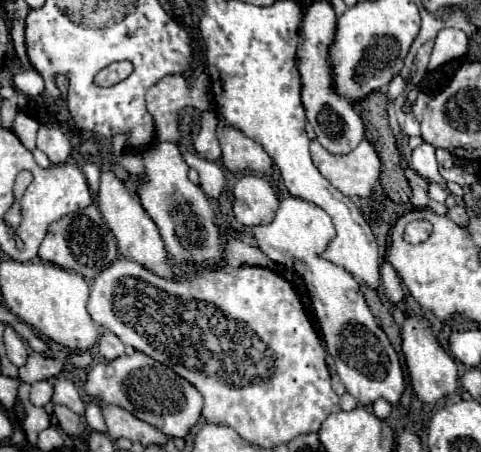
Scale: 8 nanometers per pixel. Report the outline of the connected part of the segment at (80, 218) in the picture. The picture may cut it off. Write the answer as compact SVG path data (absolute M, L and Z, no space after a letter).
M90 204L88 208L74 212L72 216L64 216L52 222L52 226L48 226L46 238L42 240L38 248L38 256L46 262L74 270L82 274L84 278L94 278L96 274L100 274L100 270L112 264L112 260L118 256L118 248L116 248L116 240L108 224L104 222L98 206Z

